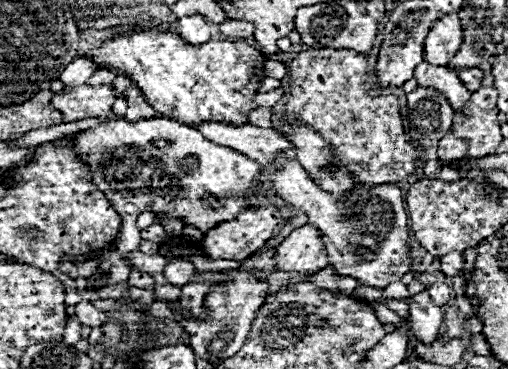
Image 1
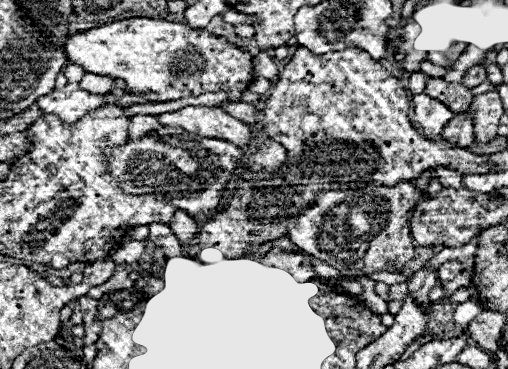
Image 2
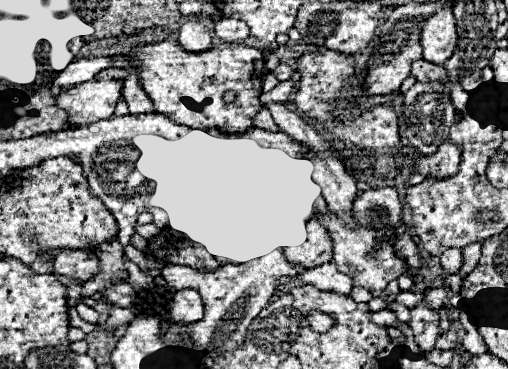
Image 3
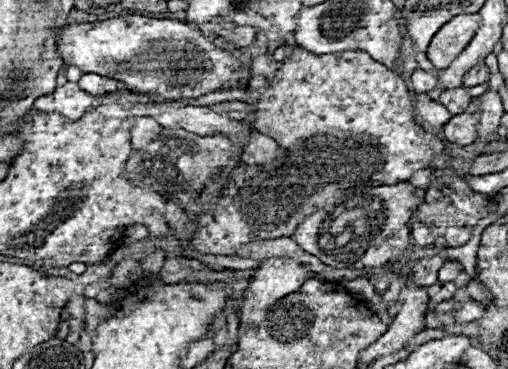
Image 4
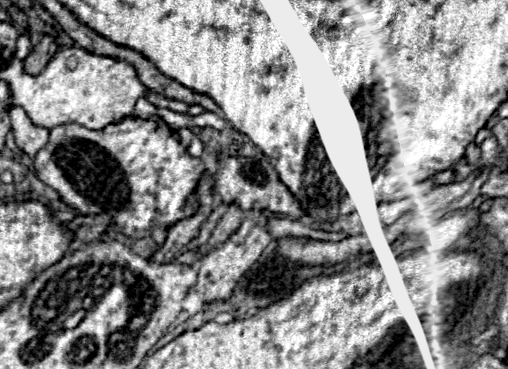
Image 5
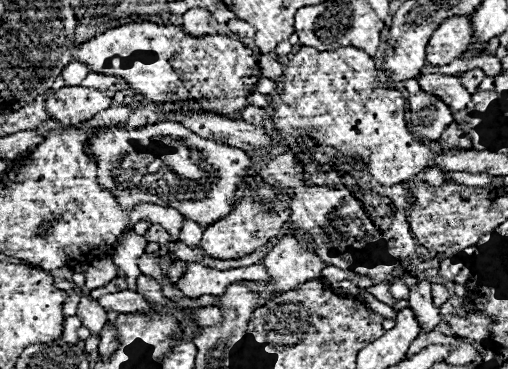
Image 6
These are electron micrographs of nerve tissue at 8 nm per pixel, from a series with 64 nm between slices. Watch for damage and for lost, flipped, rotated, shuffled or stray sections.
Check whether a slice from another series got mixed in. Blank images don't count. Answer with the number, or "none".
5

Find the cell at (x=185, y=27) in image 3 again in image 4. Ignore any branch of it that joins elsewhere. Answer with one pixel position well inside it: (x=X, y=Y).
(x=205, y=5)

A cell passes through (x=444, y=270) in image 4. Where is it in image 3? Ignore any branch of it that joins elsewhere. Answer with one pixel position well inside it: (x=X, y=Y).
(x=452, y=260)

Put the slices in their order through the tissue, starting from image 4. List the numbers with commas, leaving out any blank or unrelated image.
4, 2, 6, 1, 3

